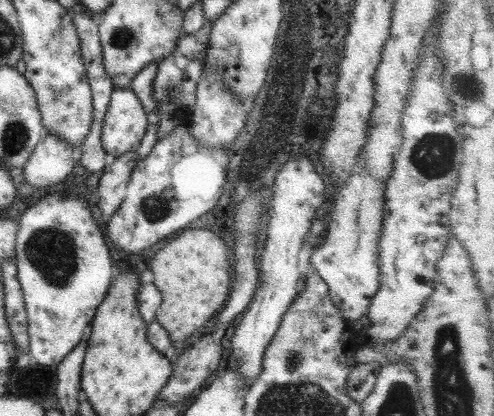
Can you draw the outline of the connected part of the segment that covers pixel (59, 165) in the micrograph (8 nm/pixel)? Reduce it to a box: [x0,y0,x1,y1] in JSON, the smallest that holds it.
[23,130,77,187]

